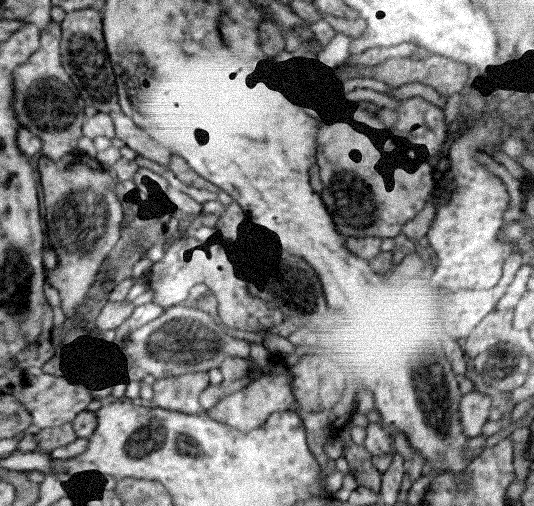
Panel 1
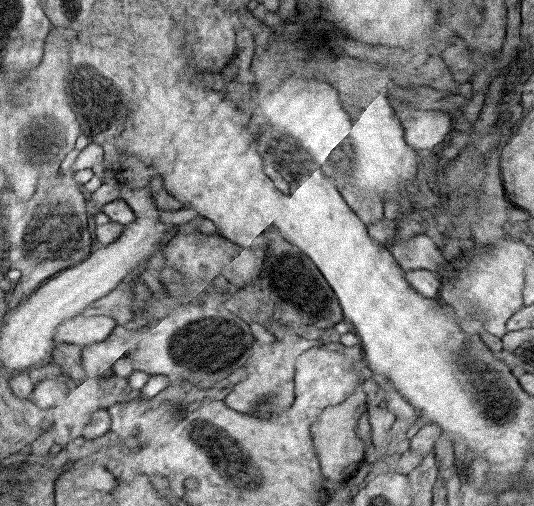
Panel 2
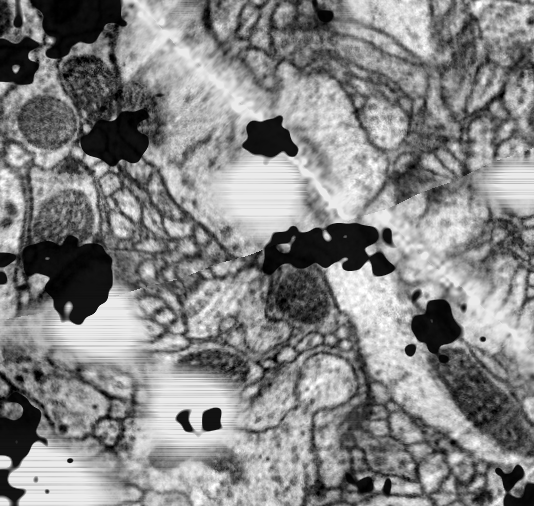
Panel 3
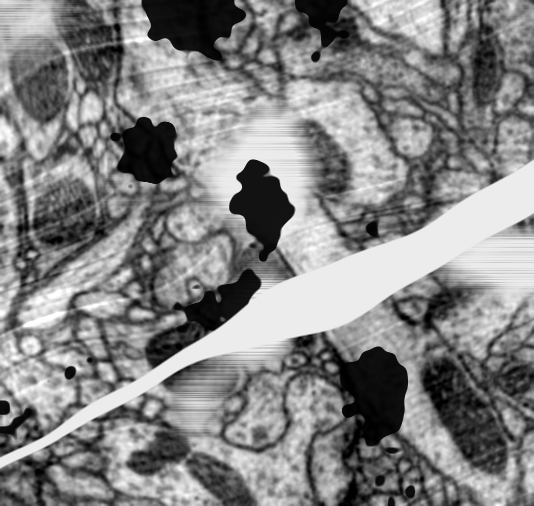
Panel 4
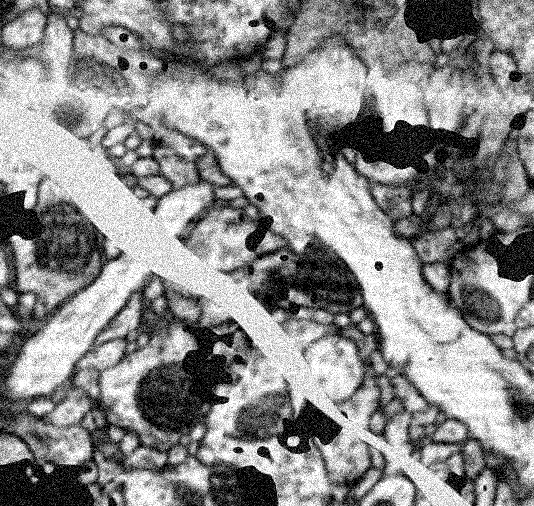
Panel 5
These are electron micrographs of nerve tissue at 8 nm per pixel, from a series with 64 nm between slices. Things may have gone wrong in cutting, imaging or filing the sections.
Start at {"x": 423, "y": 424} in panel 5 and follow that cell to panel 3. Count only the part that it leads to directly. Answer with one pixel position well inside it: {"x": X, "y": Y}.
{"x": 387, "y": 456}

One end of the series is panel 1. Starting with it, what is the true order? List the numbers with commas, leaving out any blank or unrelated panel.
1, 3, 4, 2, 5

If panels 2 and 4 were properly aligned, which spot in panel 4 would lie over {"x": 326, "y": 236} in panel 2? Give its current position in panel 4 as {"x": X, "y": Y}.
{"x": 295, "y": 230}

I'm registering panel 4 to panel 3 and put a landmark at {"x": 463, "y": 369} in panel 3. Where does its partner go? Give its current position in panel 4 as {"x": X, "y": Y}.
{"x": 447, "y": 375}

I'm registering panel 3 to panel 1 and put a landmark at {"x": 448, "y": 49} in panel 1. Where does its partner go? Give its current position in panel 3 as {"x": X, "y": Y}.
{"x": 415, "y": 54}

